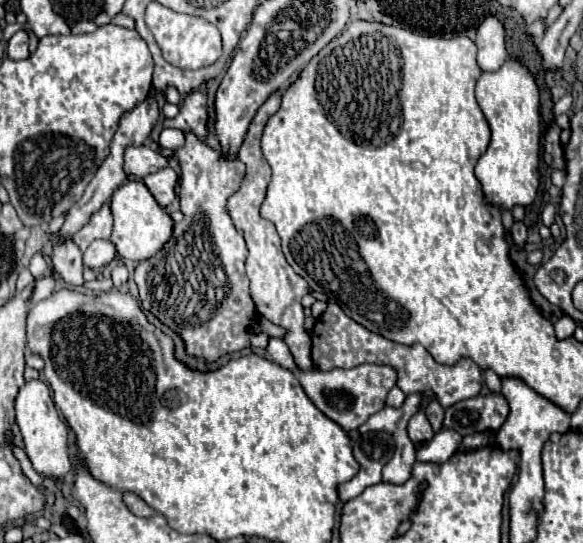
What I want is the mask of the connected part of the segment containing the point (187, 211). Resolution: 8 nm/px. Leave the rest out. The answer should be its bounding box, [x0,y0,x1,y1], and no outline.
[134,132,256,362]

